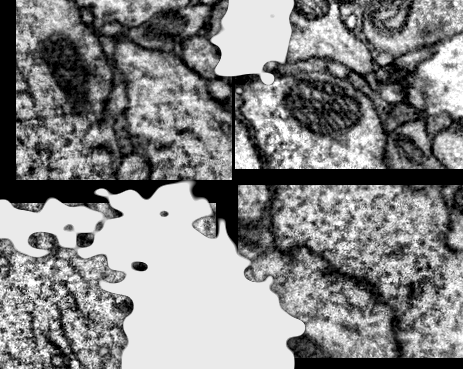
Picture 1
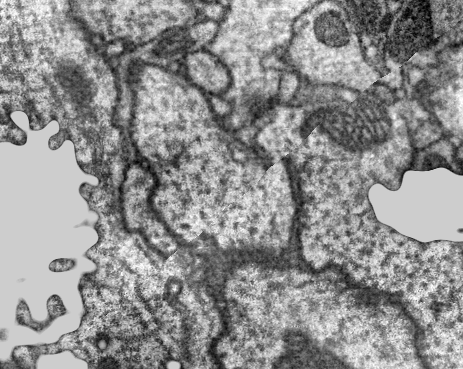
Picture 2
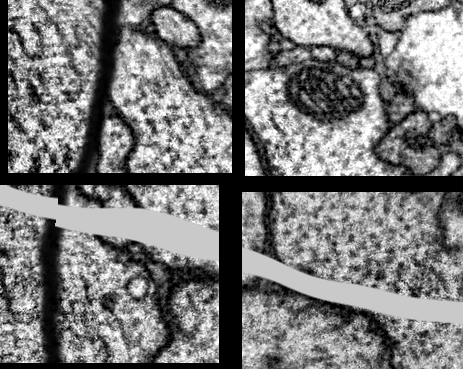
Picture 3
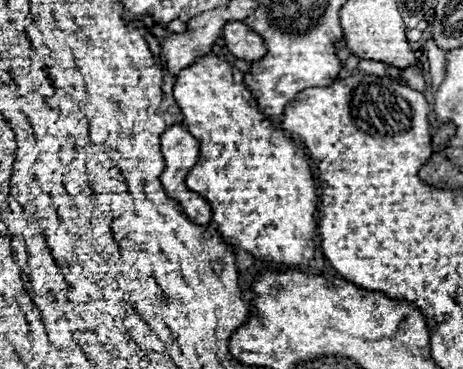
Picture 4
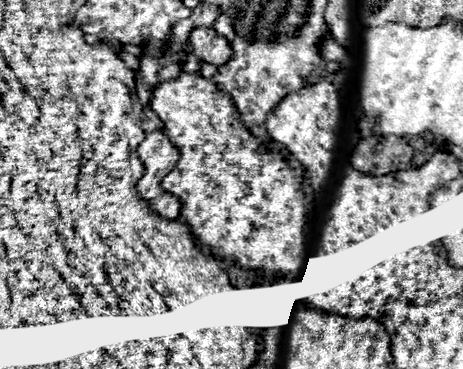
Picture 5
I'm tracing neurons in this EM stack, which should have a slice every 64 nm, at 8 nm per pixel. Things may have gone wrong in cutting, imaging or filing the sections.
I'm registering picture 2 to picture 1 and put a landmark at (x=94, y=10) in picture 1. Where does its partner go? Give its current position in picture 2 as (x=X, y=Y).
(x=102, y=24)

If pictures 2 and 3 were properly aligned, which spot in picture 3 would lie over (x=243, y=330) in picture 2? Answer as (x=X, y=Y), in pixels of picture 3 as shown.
(x=184, y=341)

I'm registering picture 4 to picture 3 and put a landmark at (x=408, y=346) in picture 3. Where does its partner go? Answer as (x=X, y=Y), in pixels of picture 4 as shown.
(x=448, y=334)

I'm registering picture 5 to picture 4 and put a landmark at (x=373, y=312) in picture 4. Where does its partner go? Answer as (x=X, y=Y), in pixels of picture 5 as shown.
(x=336, y=330)

